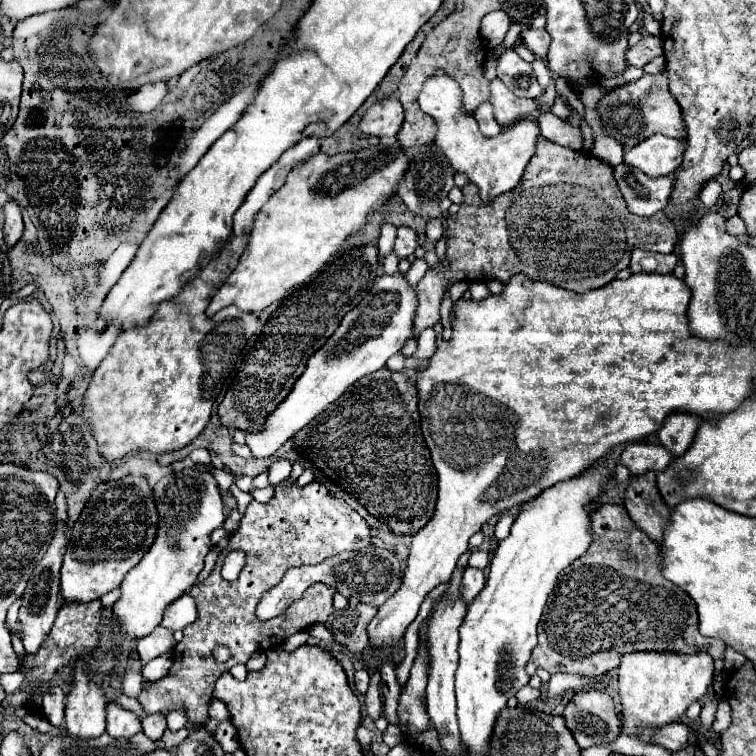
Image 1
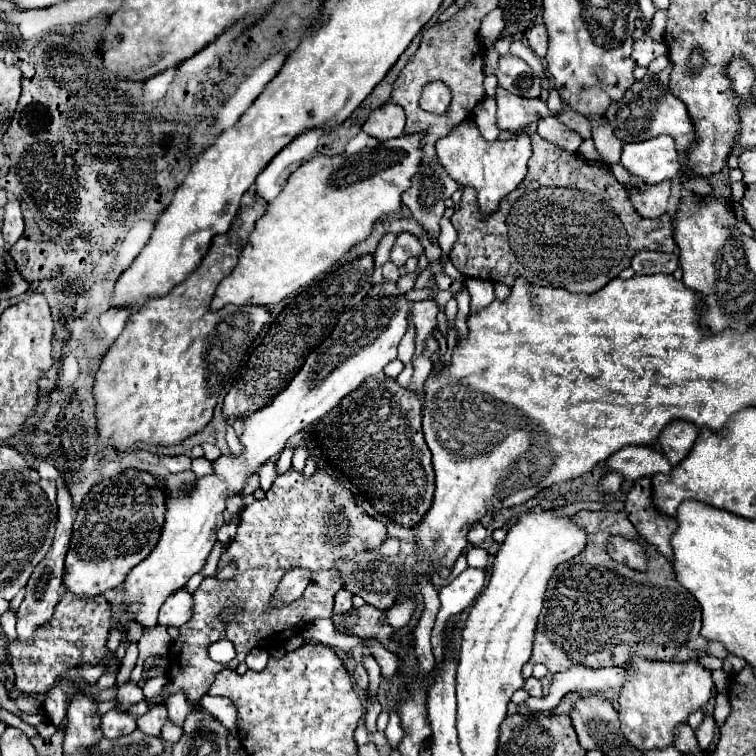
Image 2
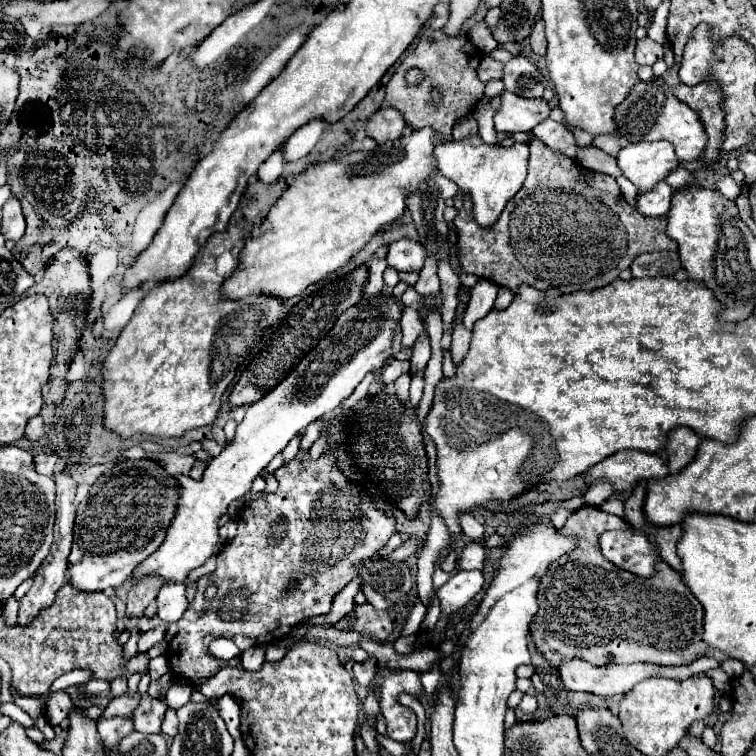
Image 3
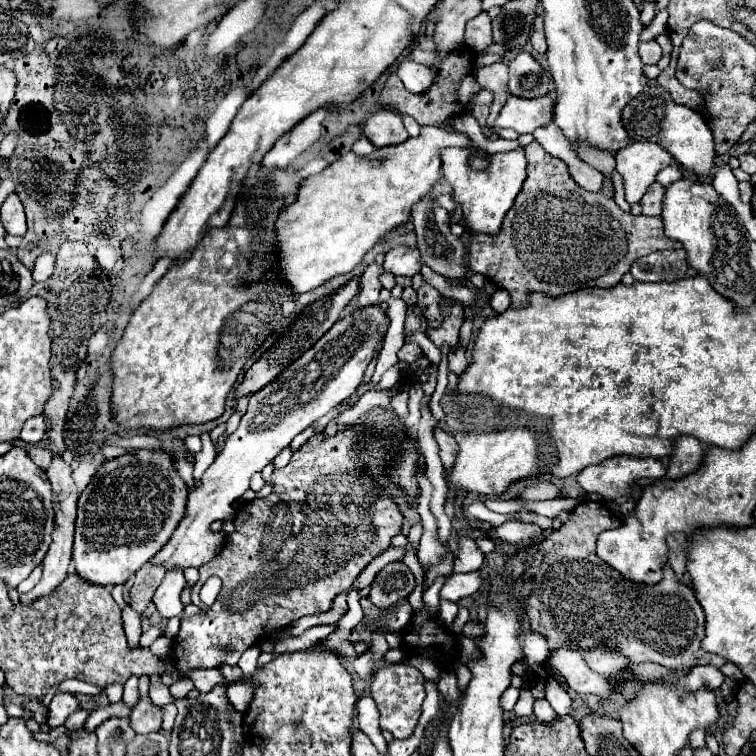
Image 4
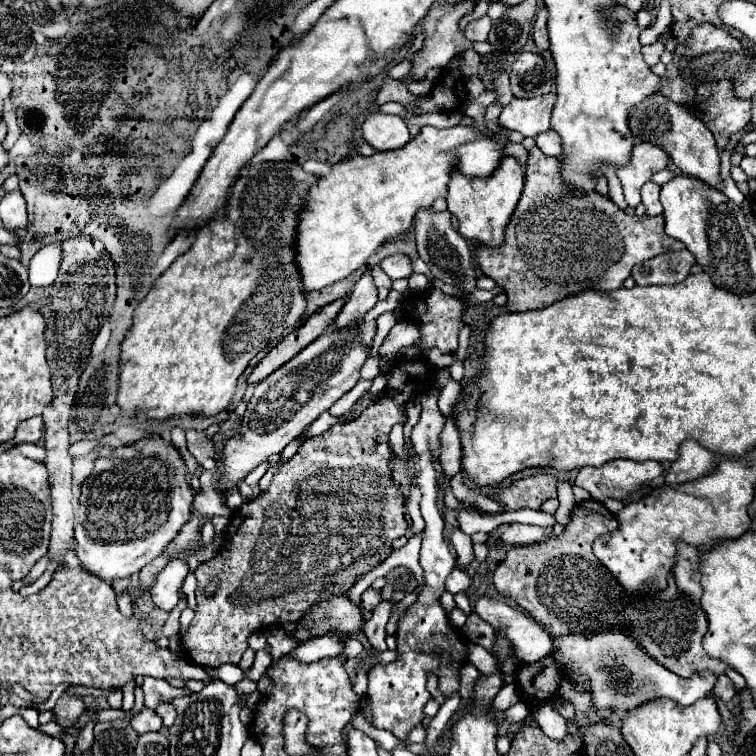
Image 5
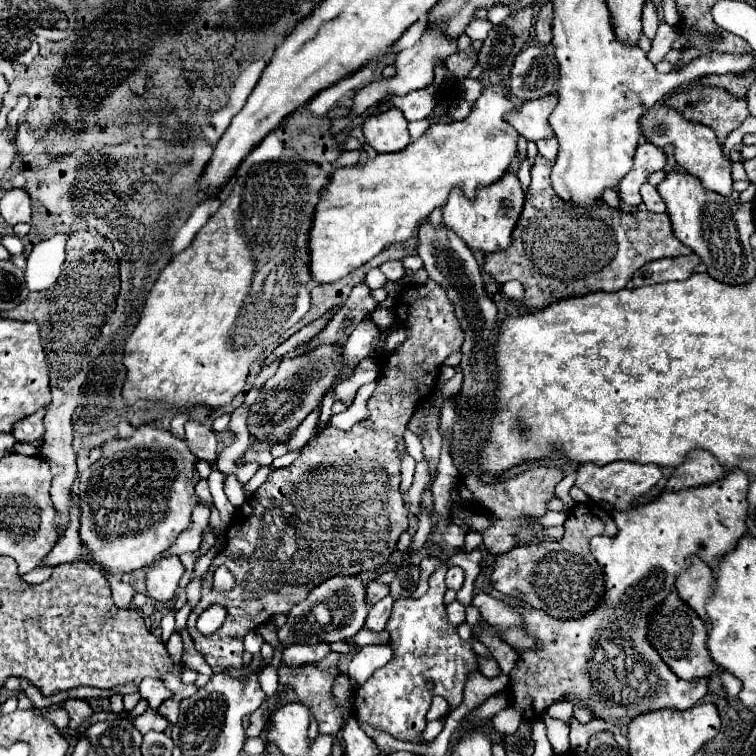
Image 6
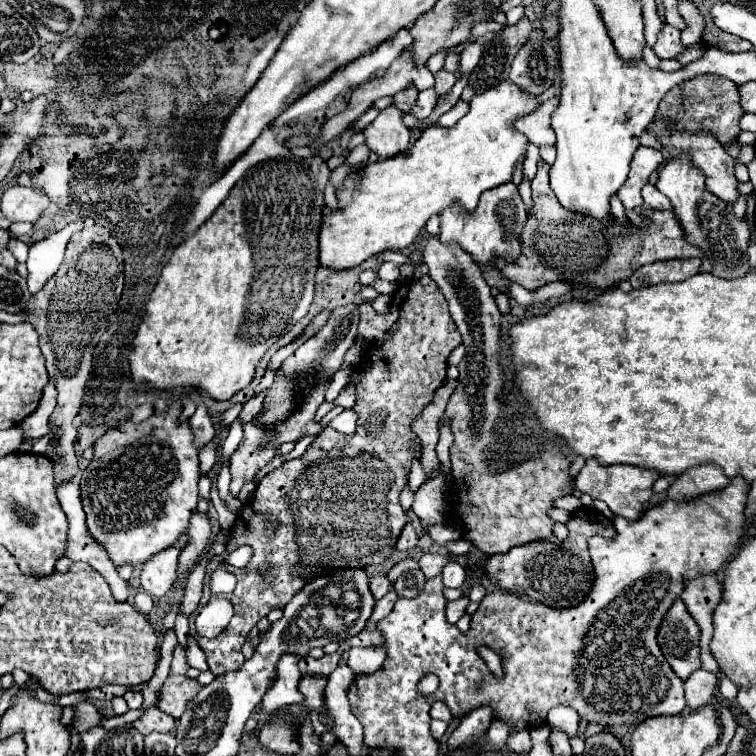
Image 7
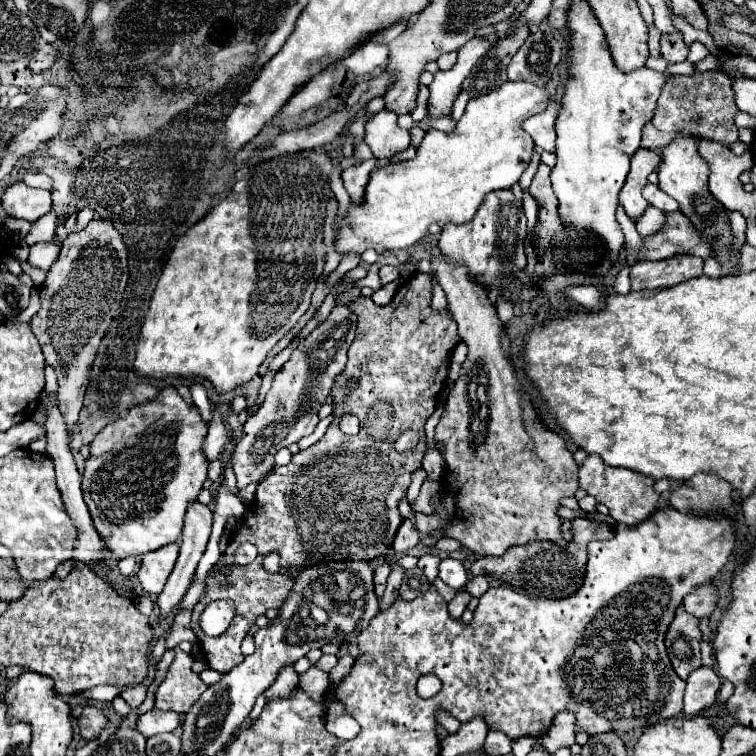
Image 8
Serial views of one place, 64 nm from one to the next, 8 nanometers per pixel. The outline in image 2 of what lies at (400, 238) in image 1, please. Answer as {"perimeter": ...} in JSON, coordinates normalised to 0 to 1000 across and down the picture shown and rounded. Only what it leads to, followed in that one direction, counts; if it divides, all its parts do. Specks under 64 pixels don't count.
{"perimeter":[[[534,307],[524,315],[524,323],[519,325],[519,333],[516,333],[516,344],[529,354],[537,349],[540,341],[556,341],[558,336],[561,336],[561,328],[553,320],[553,315]]]}

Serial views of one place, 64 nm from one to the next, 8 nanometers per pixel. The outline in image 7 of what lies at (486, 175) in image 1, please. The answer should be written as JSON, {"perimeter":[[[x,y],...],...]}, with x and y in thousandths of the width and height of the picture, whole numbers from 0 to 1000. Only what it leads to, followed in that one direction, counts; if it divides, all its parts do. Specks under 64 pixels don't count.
{"perimeter":[[[672,241],[661,249],[651,249],[635,259],[635,270],[624,283],[614,283],[608,275],[595,272],[585,283],[582,296],[582,317],[585,323],[606,323],[611,331],[616,331],[627,349],[635,354],[653,352],[656,344],[667,347],[685,347],[688,341],[688,310],[696,296],[696,275],[690,270],[690,262],[685,257],[685,249]]]}

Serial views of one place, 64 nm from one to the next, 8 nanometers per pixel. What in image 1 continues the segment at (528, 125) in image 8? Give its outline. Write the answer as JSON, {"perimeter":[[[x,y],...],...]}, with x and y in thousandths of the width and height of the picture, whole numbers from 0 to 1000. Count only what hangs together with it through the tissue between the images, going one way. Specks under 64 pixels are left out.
{"perimeter":[[[659,103],[648,108],[648,135],[653,140],[653,156],[664,169],[672,169],[690,156],[706,156],[717,148],[709,132],[680,127]]]}

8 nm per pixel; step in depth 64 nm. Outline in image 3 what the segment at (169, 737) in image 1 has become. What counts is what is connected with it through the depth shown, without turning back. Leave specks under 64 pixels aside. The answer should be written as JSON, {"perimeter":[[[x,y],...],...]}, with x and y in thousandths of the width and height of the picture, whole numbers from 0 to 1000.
{"perimeter":[[[222,937],[220,939],[220,950],[214,955],[214,971],[220,974],[230,974],[235,968],[235,950],[233,950],[233,939],[230,937]]]}

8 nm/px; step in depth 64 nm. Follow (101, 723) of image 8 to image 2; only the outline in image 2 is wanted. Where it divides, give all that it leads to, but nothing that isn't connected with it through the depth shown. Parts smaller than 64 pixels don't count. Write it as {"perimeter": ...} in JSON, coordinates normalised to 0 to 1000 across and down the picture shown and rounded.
{"perimeter":[[[71,907],[66,915],[58,921],[58,944],[71,960],[79,960],[87,950],[87,937],[90,937],[90,921],[82,915],[82,910]]]}

